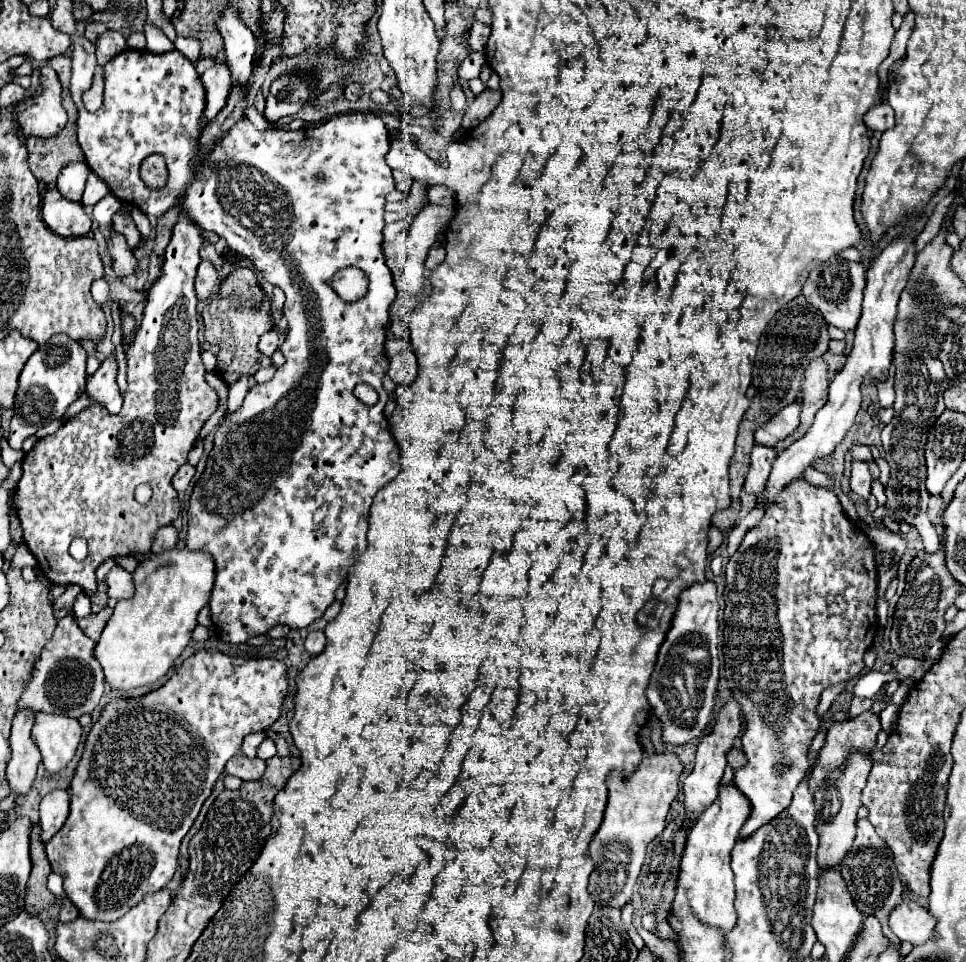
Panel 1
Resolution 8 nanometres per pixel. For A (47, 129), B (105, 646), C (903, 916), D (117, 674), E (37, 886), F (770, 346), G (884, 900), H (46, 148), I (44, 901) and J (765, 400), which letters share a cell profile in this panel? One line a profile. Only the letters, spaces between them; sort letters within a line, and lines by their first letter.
A
B D
C
E I
F J
G
H

